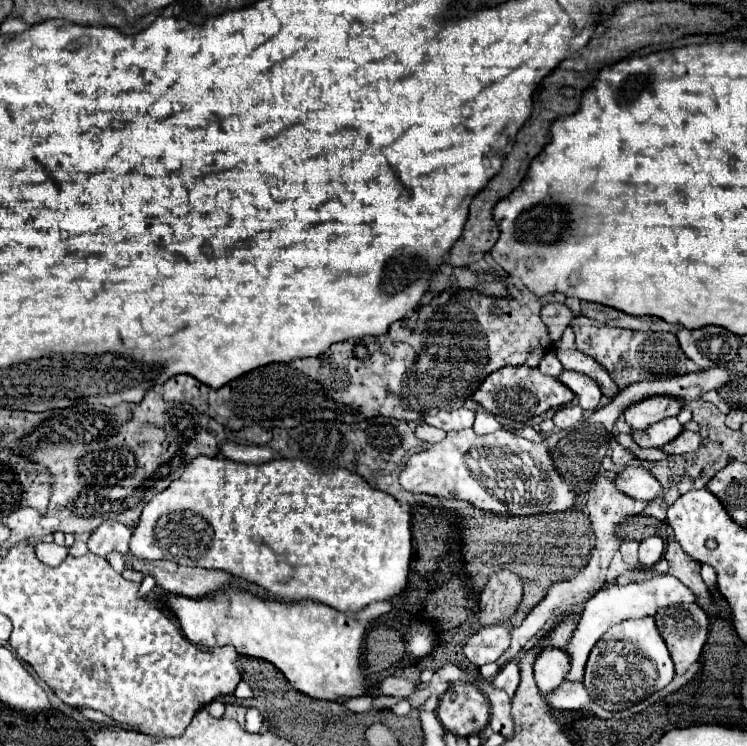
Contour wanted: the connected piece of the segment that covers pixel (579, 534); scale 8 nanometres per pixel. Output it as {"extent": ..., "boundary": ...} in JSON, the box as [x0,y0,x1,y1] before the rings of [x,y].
{"extent":[448,500,594,626],"boundary":[[[464,500],[450,502],[448,512],[462,518],[462,544],[466,572],[470,576],[470,586],[482,592],[493,568],[508,568],[524,578],[524,598],[514,614],[512,626],[520,626],[528,612],[546,596],[548,588],[556,582],[576,576],[590,560],[594,548],[592,524],[580,508],[570,508],[568,512],[536,514],[536,516],[496,516],[492,512],[476,510],[474,504]]]}

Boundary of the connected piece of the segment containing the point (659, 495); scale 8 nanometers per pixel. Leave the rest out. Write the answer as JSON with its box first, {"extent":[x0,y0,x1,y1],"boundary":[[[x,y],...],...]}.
{"extent":[616,468,664,502],"boundary":[[[626,468],[624,472],[620,472],[616,478],[616,488],[636,500],[644,502],[664,500],[662,484],[644,468]]]}

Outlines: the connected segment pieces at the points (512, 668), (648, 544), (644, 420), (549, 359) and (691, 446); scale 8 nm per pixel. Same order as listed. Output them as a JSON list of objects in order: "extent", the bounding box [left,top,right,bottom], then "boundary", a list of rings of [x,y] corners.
[{"extent":[492,660,520,694],"boundary":[[[512,660],[512,662],[508,662],[508,664],[492,678],[492,686],[504,690],[506,694],[514,694],[516,688],[518,688],[518,680],[520,680],[520,676],[518,676],[518,664]]]},{"extent":[640,536,666,568],"boundary":[[[652,536],[652,538],[646,538],[644,542],[640,542],[640,564],[644,568],[652,568],[658,560],[662,560],[664,548],[666,546],[660,536]]]},{"extent":[624,396,682,430],"boundary":[[[654,396],[626,408],[624,418],[630,430],[642,430],[664,420],[666,416],[678,416],[680,408],[682,408],[680,400],[674,400],[670,396]]]},{"extent":[538,350,564,376],"boundary":[[[550,350],[550,352],[542,358],[542,362],[540,362],[538,370],[540,370],[542,374],[548,374],[548,376],[558,376],[564,368],[562,368],[560,360],[556,358],[556,352],[554,352],[554,350]]]},{"extent":[662,430,702,454],"boundary":[[[684,430],[676,440],[662,446],[662,450],[666,450],[668,454],[686,454],[686,452],[696,452],[698,448],[702,448],[702,436],[690,430]]]}]

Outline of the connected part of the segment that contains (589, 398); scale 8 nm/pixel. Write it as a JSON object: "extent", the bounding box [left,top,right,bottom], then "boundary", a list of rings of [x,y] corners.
{"extent":[558,370,602,410],"boundary":[[[564,370],[562,372],[562,378],[558,378],[562,384],[566,384],[580,400],[580,406],[584,410],[594,410],[598,408],[598,404],[602,400],[602,392],[596,384],[594,378],[582,374],[582,372],[576,372],[576,370]]]}

